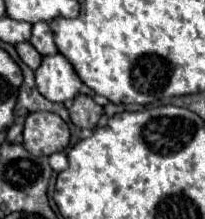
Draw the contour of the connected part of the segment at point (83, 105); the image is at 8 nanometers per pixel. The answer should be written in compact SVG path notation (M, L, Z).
M76 96L70 106L70 120L78 128L94 128L102 116L102 106L98 106L90 96Z

